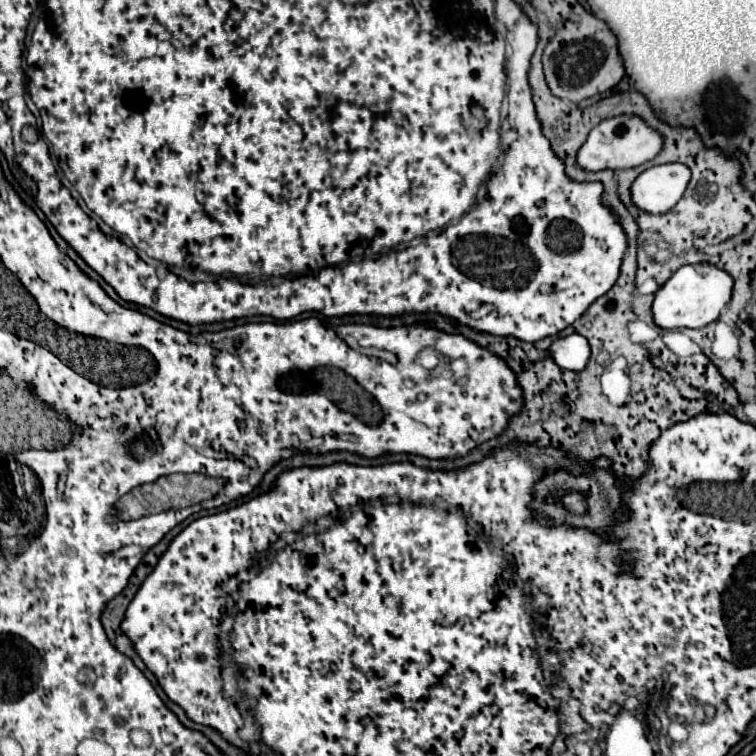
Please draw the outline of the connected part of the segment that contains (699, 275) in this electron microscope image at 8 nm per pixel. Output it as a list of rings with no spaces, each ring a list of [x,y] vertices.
[[[689,264],[679,268],[657,292],[653,300],[653,322],[659,328],[703,328],[715,322],[721,310],[731,300],[733,280],[727,272],[711,266],[711,264]]]

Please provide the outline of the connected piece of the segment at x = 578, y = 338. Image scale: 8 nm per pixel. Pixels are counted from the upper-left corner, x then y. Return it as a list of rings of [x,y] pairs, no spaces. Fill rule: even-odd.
[[[571,334],[567,338],[557,338],[551,346],[549,346],[549,356],[553,358],[553,362],[561,368],[567,370],[575,370],[581,372],[589,360],[589,344],[587,338],[583,338],[581,334]]]

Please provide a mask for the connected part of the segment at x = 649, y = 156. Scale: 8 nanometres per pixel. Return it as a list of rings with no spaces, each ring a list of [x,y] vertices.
[[[615,116],[611,120],[603,120],[599,126],[595,126],[585,144],[577,152],[577,166],[589,172],[599,170],[627,170],[637,168],[649,160],[653,160],[663,146],[663,138],[653,128],[647,128],[643,120],[637,116]]]

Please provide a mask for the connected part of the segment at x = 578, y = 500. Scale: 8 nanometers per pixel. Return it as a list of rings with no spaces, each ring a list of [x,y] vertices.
[[[577,492],[567,494],[565,498],[561,498],[561,502],[563,502],[563,506],[565,506],[565,508],[575,510],[577,514],[583,514],[583,512],[585,512],[585,500],[583,500],[583,496],[581,496],[581,494],[577,494]]]

